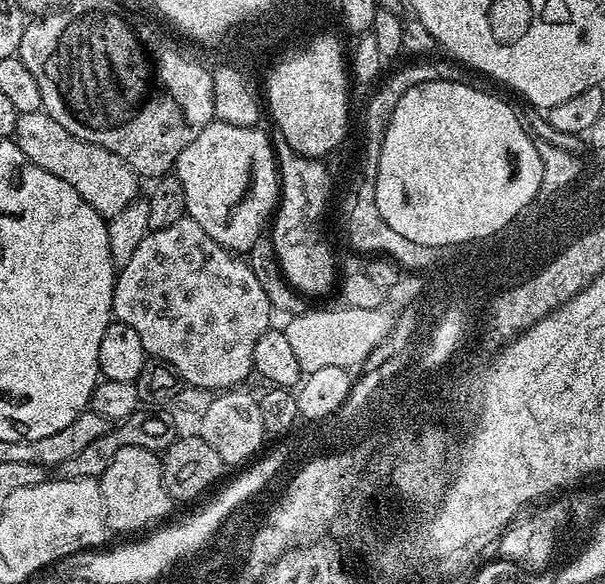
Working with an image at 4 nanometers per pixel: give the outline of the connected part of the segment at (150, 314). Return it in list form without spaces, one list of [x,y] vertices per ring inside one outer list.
[[[186,217],[173,221],[173,225],[165,229],[150,230],[141,241],[141,245],[134,250],[133,257],[130,257],[123,267],[118,268],[111,309],[118,322],[129,325],[129,329],[137,332],[137,337],[141,337],[141,345],[145,345],[147,354],[152,360],[166,363],[186,386],[188,383],[191,387],[200,387],[203,391],[211,391],[210,393],[222,393],[246,384],[243,382],[246,381],[247,374],[250,376],[253,371],[253,349],[257,347],[257,341],[272,326],[271,314],[273,314],[269,297],[265,289],[261,289],[261,281],[257,281],[257,273],[249,269],[246,258],[242,254],[227,250],[217,241],[213,241],[213,237],[209,237],[209,233],[205,233],[205,229],[197,225],[197,221]]]

